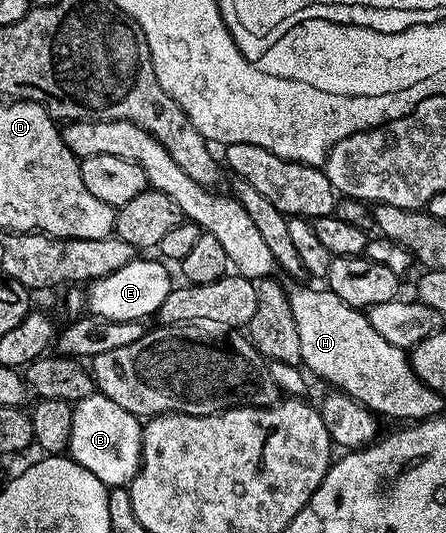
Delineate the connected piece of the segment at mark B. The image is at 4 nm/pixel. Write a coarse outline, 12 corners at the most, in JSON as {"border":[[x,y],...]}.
{"border":[[108,396],[73,403],[69,457],[108,488],[142,466],[143,423]]}

